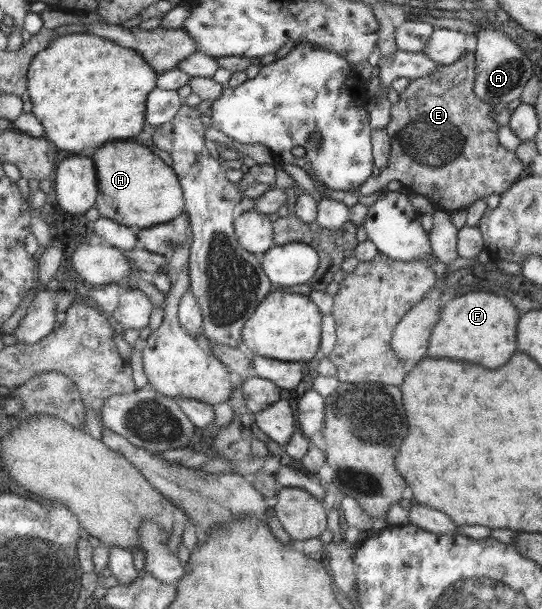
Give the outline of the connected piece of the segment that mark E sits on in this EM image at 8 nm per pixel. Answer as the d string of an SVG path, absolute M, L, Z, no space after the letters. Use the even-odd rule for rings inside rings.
M465 51L463 56L459 57L453 64L447 65L445 68L435 72L434 75L430 77L416 78L410 81L407 88L399 94L399 99L396 103L391 105L390 108L390 119L385 126L386 133L391 139L391 153L388 156L388 164L380 169L376 170L373 178L369 178L369 182L364 182L361 185L358 195L369 195L377 192L378 190L384 190L385 185L390 180L397 180L400 182L403 191L407 193L415 193L424 196L429 199L437 208L442 209L446 212L456 212L458 210L465 210L469 207L472 202L479 200L480 198L486 198L489 194L498 194L505 192L515 181L517 181L517 176L523 172L525 164L516 157L515 152L507 152L503 150L499 144L497 144L497 123L491 122L489 120L489 110L491 110L491 105L495 104L485 104L481 102L472 91L472 84L475 78L475 66L474 66L474 52Z

